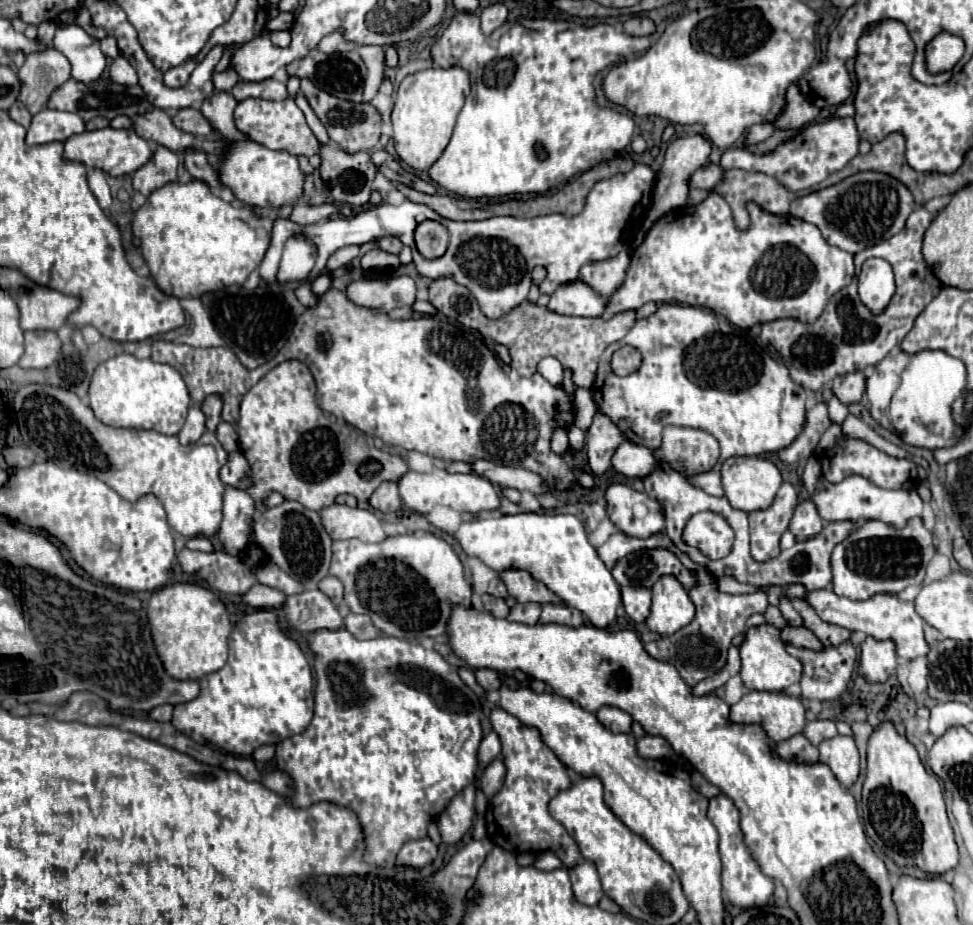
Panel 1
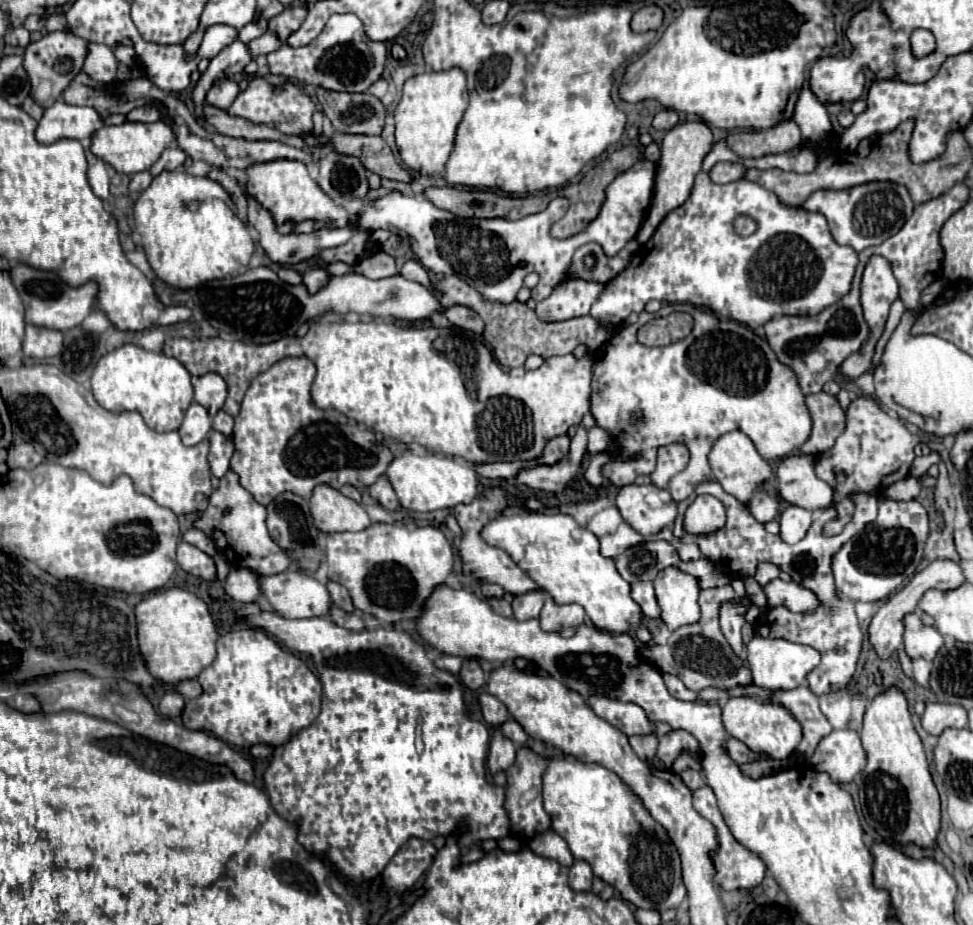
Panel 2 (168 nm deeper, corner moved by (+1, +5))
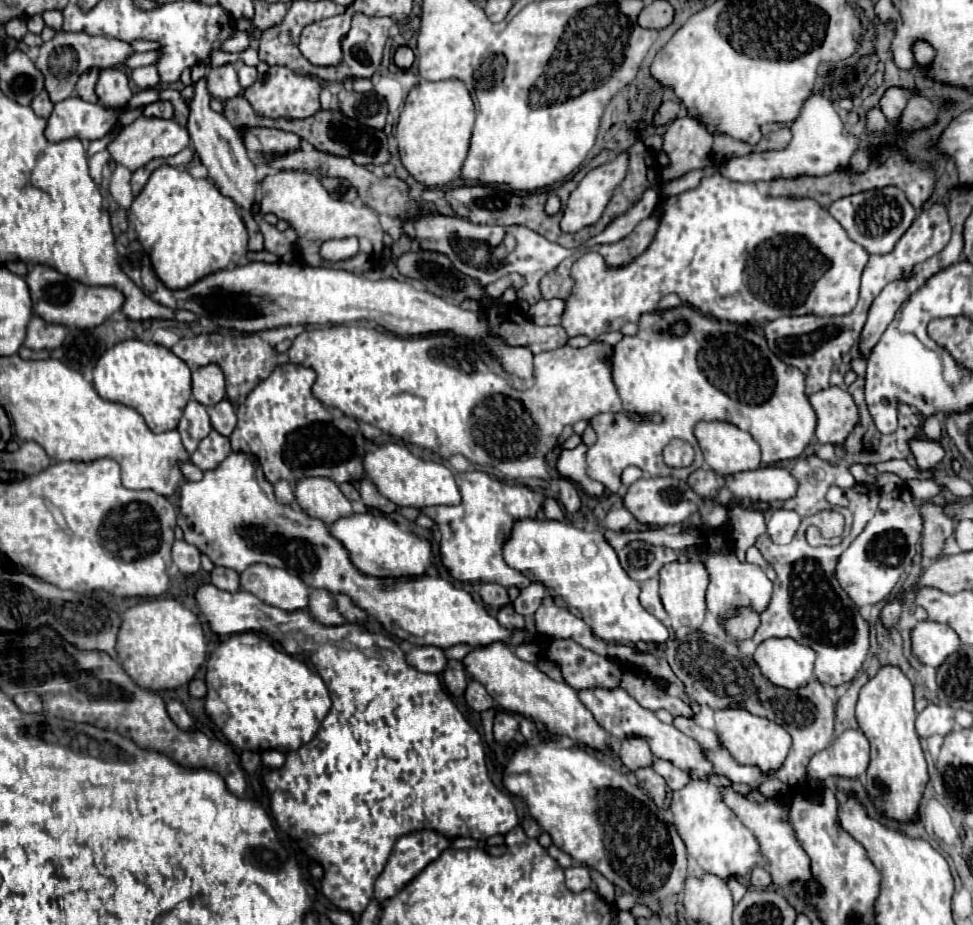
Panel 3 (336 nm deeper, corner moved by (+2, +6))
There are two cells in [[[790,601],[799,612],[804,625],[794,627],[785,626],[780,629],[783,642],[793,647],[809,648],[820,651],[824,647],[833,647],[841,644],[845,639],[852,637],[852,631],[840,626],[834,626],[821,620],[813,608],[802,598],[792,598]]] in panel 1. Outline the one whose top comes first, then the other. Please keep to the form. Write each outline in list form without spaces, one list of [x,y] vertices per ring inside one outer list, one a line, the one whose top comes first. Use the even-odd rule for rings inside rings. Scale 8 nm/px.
[[[792,598],[790,601],[797,612],[799,612],[804,625],[813,632],[823,647],[833,647],[841,644],[845,639],[852,637],[852,631],[840,626],[834,626],[821,620],[813,608],[806,604],[802,598]]]
[[[805,625],[798,627],[785,626],[785,628],[780,629],[780,634],[783,642],[793,647],[809,648],[815,651],[820,651],[824,648],[817,636],[810,632]]]

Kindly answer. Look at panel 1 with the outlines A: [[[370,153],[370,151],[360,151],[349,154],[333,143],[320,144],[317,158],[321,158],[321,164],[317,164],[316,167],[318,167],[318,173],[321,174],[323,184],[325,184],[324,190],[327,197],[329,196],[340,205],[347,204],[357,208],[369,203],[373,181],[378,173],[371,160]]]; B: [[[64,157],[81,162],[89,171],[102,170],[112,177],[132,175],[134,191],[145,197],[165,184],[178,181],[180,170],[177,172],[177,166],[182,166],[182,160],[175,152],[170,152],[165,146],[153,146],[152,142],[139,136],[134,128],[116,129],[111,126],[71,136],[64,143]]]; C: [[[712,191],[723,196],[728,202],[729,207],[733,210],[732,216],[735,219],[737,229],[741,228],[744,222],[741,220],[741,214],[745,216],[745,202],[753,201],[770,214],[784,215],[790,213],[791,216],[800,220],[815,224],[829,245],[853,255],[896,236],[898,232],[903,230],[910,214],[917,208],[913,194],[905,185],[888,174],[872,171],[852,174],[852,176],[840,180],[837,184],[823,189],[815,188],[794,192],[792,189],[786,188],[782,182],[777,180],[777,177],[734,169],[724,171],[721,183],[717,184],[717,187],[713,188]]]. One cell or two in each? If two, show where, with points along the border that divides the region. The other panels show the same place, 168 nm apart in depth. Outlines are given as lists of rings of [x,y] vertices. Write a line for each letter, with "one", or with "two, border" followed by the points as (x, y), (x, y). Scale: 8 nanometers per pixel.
A: one
B: two, border (154, 146), (152, 156), (148, 162), (131, 174)
C: two, border (809, 191), (797, 197), (789, 205), (790, 212)

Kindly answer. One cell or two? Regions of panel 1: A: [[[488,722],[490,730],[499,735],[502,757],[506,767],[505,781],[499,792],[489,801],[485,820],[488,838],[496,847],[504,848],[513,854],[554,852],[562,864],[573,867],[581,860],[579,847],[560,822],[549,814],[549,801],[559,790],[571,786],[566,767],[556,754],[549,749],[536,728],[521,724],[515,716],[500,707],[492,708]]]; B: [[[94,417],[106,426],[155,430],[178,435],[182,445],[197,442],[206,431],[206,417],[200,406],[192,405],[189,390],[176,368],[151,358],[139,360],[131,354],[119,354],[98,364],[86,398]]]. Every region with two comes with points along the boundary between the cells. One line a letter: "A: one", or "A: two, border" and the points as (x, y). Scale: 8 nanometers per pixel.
A: one
B: two, border (191, 404), (185, 419), (178, 434)

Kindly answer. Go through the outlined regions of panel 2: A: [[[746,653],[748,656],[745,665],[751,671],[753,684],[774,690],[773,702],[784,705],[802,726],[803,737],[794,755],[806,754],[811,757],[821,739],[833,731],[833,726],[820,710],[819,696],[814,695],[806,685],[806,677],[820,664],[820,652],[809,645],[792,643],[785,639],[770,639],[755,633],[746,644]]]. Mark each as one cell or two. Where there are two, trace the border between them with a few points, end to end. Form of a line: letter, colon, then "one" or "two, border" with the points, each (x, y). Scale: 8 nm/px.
A: two, border (805, 685), (803, 684), (793, 689), (776, 689), (774, 691)

